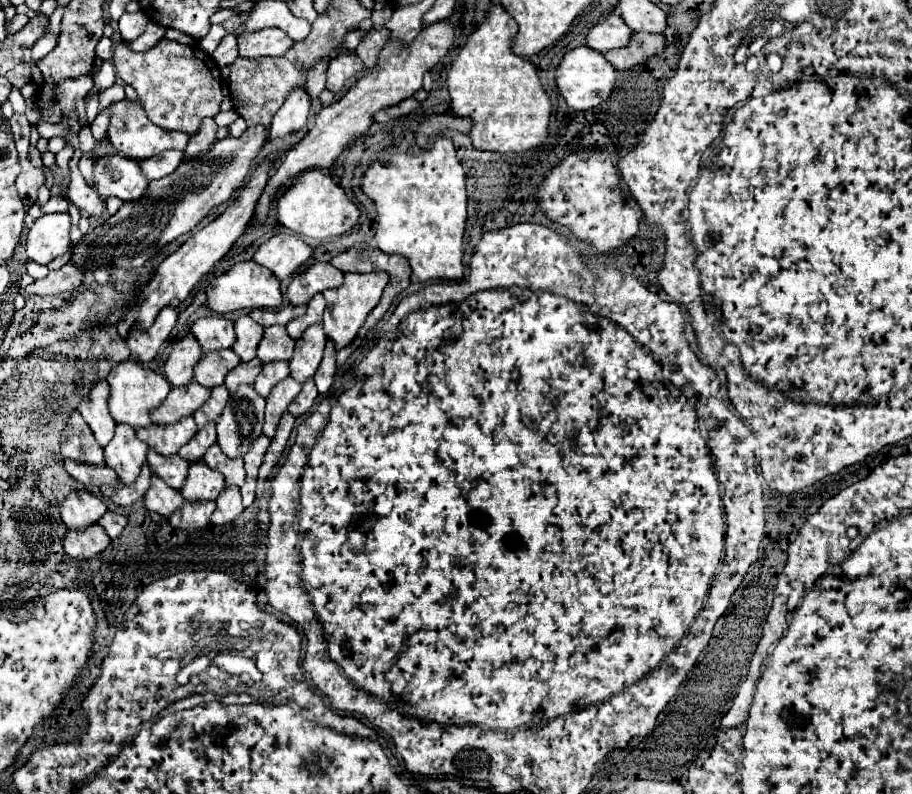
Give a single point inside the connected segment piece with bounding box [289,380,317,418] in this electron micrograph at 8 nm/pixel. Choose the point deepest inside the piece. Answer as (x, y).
(304, 401)

